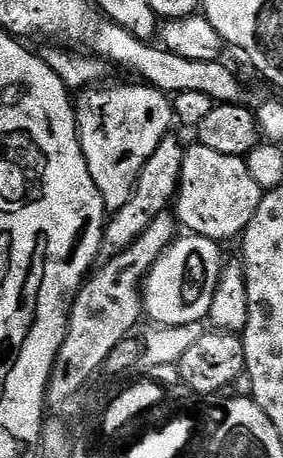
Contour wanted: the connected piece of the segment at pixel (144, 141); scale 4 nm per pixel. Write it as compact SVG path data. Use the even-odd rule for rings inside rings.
M147 83L135 84L112 85L109 89L89 87L74 101L82 155L109 214L126 207L126 199L132 197L138 175L146 167L146 159L154 155L158 143L169 136L168 128L174 125L174 105L169 94Z

